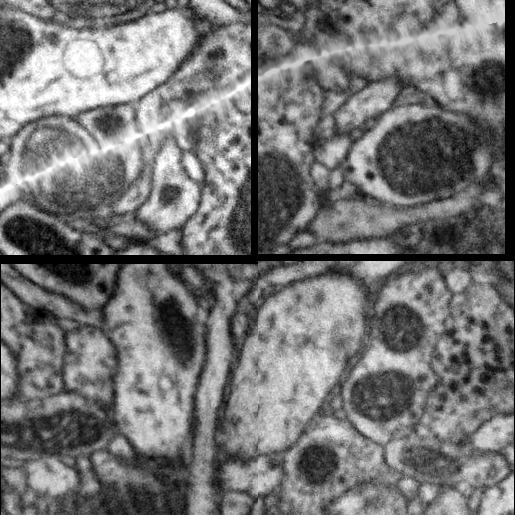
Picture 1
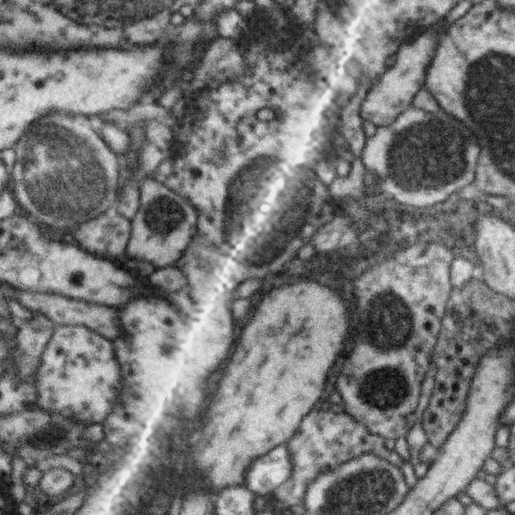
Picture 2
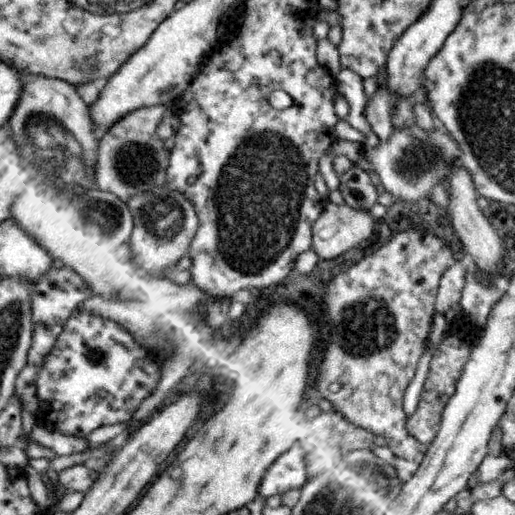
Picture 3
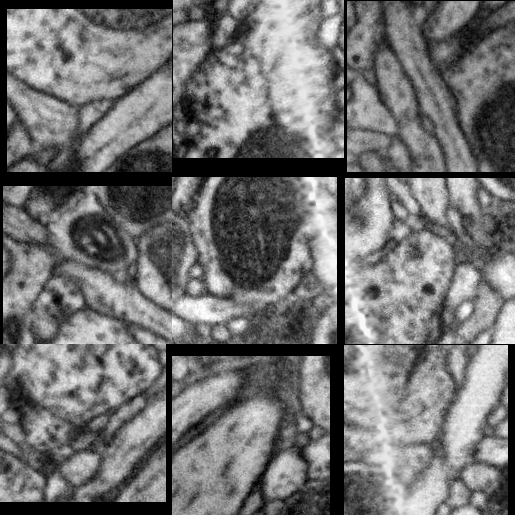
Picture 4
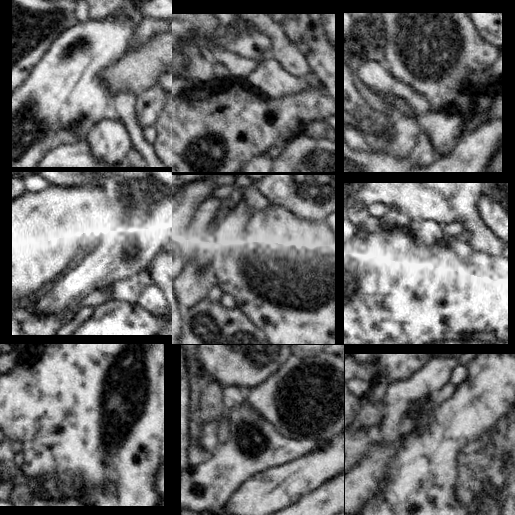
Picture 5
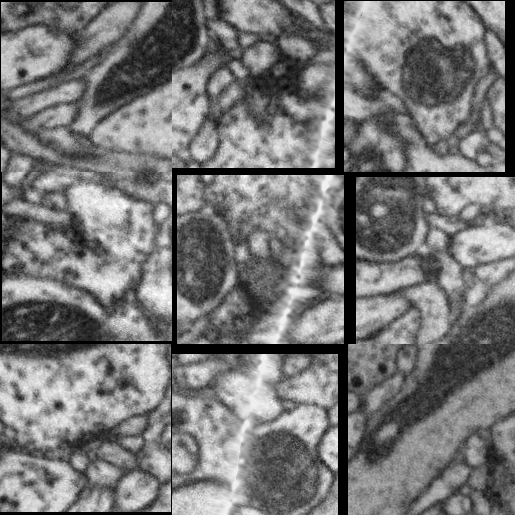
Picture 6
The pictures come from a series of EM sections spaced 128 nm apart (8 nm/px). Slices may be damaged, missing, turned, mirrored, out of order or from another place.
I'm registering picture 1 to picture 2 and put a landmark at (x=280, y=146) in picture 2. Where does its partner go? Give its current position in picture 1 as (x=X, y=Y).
(x=278, y=130)

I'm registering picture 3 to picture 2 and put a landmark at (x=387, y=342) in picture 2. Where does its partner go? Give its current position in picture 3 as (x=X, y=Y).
(x=378, y=345)

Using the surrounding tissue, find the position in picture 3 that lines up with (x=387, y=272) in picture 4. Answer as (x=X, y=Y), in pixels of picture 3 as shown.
(x=383, y=269)

